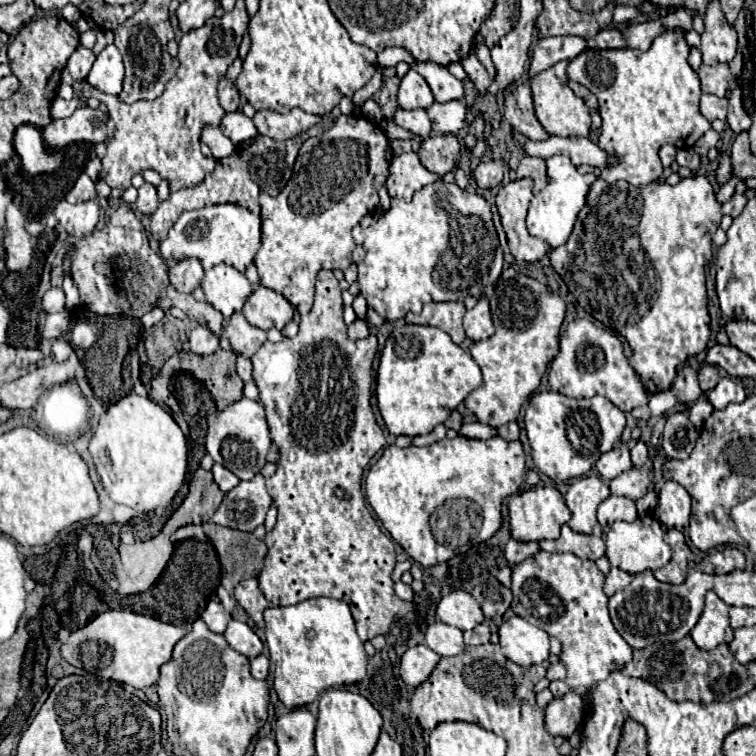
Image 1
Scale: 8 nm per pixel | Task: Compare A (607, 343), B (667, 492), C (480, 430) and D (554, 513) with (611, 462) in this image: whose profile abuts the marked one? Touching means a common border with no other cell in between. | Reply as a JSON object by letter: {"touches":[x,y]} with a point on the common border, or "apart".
{"A":"apart","B":"apart","C":"apart","D":"apart"}

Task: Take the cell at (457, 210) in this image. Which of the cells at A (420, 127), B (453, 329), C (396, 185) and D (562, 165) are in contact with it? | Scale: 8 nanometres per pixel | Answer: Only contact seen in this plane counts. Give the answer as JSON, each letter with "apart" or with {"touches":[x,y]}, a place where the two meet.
{"A":"apart","B":{"touches":[430,302]},"C":{"touches":[415,193]},"D":"apart"}

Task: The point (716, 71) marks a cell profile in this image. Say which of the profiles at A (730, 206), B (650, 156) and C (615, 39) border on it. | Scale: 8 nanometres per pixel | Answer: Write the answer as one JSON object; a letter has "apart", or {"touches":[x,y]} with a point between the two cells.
{"A":"apart","B":{"touches":[699,82]},"C":"apart"}

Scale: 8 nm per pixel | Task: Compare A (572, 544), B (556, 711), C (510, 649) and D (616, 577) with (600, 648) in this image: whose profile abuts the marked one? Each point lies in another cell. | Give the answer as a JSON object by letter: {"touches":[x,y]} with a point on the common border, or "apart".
{"A":{"touches":[568,552]},"B":{"touches":[576,692]},"C":{"touches":[532,624]},"D":{"touches":[603,587]}}

